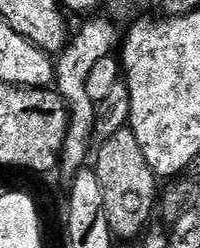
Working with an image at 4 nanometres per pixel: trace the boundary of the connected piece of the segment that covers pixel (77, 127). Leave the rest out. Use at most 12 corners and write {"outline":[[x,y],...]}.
{"outline":[[87,18],[58,53],[54,85],[73,117],[61,157],[88,163],[96,101],[89,74],[121,44],[111,20]]}

